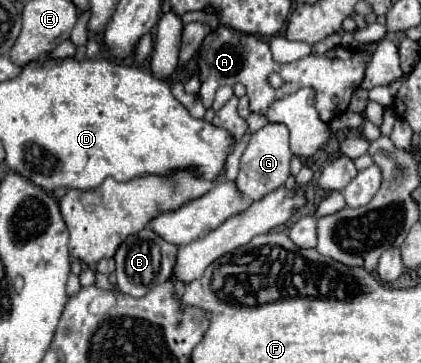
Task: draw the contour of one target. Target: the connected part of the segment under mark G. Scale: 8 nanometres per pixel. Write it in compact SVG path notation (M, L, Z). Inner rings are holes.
M268 123L260 131L256 131L240 159L240 173L236 179L238 189L250 199L262 199L266 193L284 185L290 175L290 143L288 143L288 127L282 123Z

